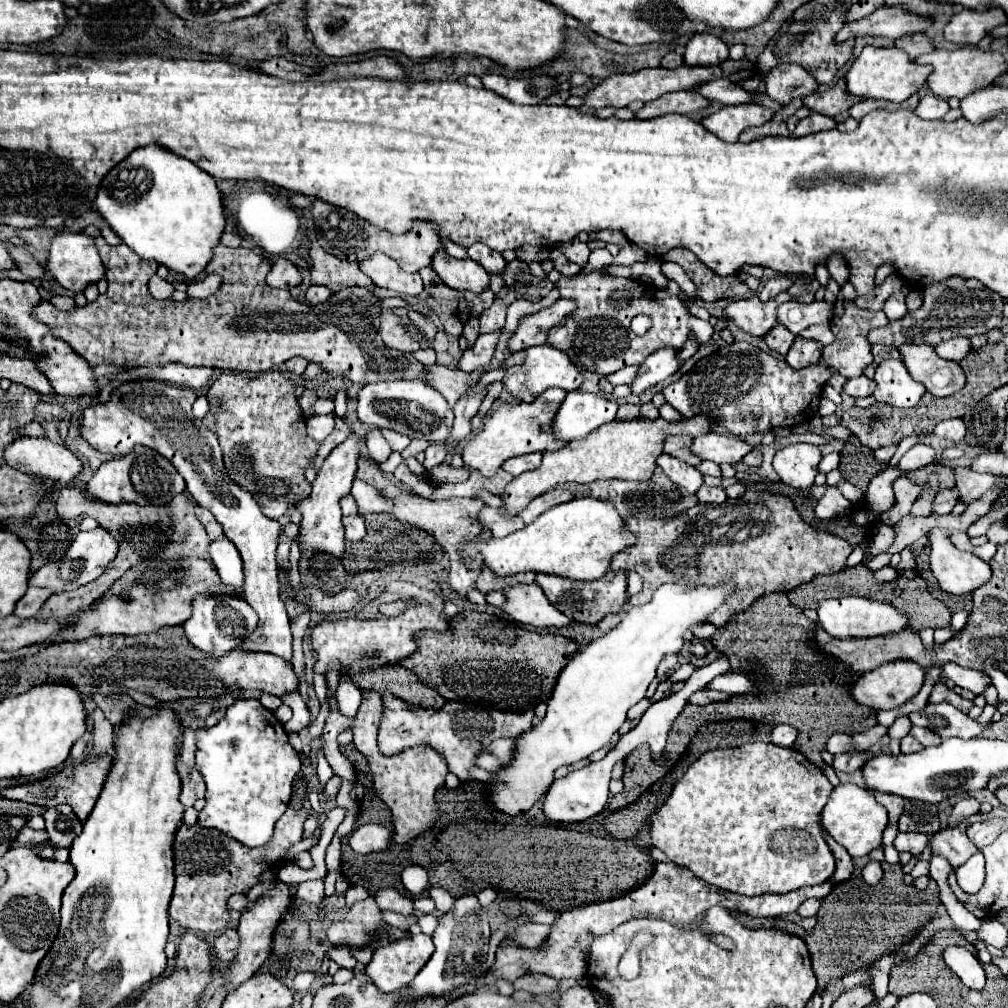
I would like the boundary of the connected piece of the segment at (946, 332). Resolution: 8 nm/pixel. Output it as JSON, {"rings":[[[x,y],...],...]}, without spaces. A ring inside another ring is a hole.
{"rings":[[[947,279],[939,285],[927,287],[923,291],[923,307],[915,313],[907,313],[901,321],[889,323],[881,329],[869,331],[867,339],[871,345],[881,343],[889,347],[901,347],[905,343],[927,343],[937,345],[951,337],[973,337],[987,333],[995,327],[1001,327],[1003,321],[1003,297],[995,291],[989,291],[983,283],[975,279]]]}

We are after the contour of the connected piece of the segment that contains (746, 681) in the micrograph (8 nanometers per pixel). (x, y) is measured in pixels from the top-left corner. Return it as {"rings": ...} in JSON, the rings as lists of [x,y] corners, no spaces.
{"rings":[[[727,671],[723,675],[717,675],[705,689],[711,691],[723,691],[729,695],[737,695],[737,693],[753,693],[753,681],[743,675],[743,673],[735,673],[735,671]]]}

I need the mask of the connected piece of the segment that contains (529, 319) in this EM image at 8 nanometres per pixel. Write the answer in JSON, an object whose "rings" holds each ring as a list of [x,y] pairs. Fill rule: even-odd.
{"rings":[[[557,299],[551,307],[541,309],[537,313],[531,313],[519,321],[519,327],[507,341],[507,347],[511,353],[533,347],[533,345],[543,345],[547,343],[547,331],[557,325],[565,315],[573,311],[573,301],[567,299]]]}

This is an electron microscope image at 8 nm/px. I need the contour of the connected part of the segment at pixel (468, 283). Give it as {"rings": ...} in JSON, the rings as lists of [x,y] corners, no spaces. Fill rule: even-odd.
{"rings":[[[437,251],[431,267],[441,277],[441,281],[445,281],[451,289],[469,289],[473,293],[481,293],[489,287],[489,273],[471,259],[455,259],[449,257],[445,251]]]}

